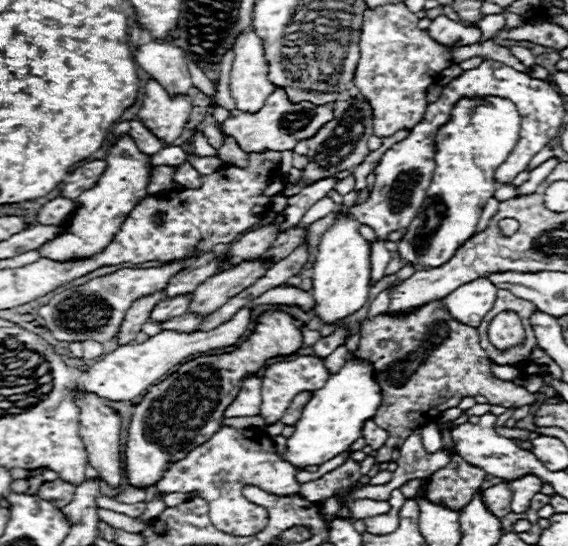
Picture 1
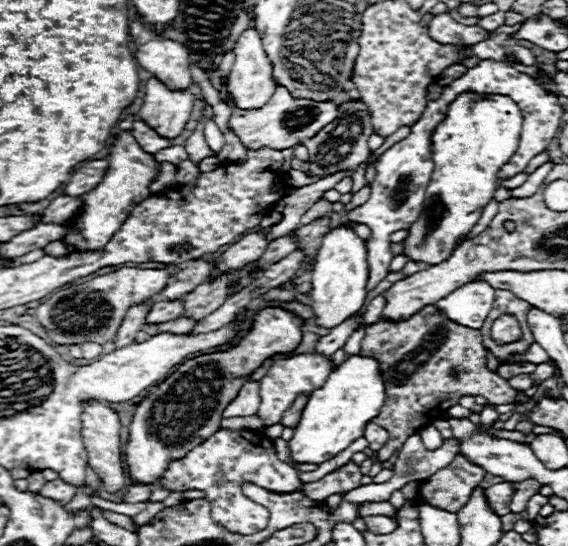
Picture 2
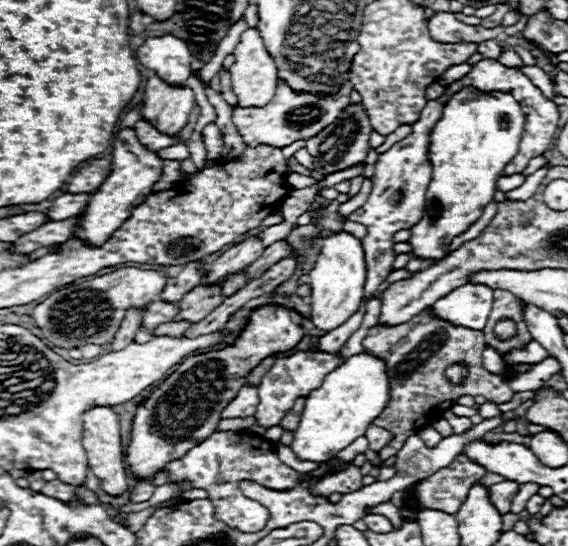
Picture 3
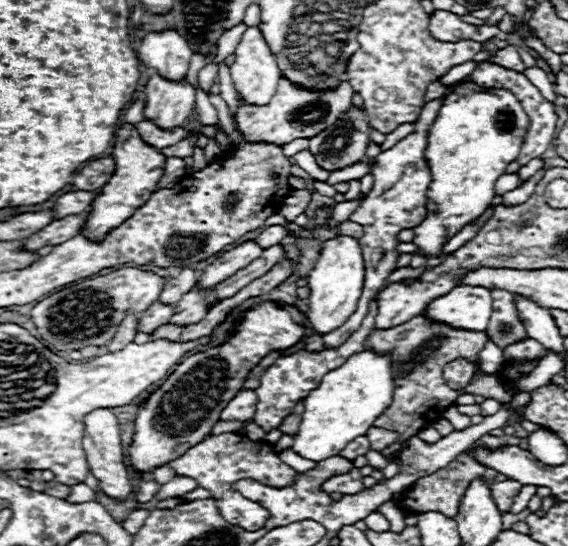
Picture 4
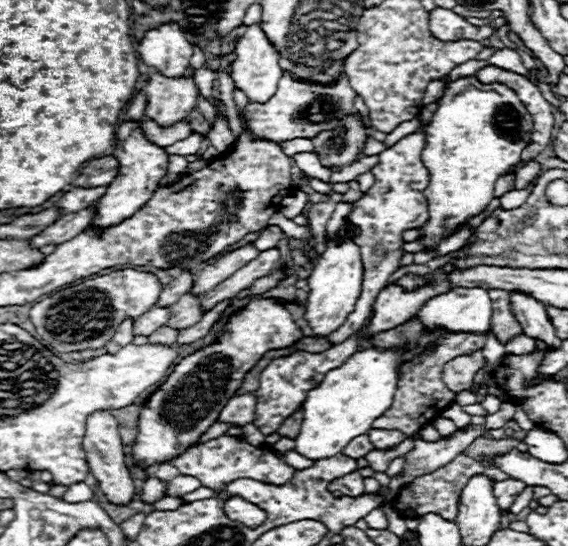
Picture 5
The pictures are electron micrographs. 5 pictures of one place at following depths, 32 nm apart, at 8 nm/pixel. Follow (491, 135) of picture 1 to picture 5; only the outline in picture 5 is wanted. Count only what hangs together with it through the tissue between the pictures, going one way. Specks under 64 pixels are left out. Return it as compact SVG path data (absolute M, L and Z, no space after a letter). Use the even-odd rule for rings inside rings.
M474 76L446 84L438 110L426 128L426 146L422 150L424 164L430 172L426 200L430 218L418 242L424 250L432 250L438 242L452 236L454 228L486 210L494 198L494 184L520 162L520 154L528 144L532 116L526 112L518 96L502 84L480 84Z

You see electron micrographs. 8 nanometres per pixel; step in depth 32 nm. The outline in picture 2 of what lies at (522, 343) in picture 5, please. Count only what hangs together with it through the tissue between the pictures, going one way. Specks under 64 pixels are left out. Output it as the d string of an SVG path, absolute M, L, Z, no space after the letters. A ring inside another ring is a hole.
M532 344L528 354L520 356L516 362L532 362L532 364L538 364L538 362L548 362L550 356L540 348L540 344Z

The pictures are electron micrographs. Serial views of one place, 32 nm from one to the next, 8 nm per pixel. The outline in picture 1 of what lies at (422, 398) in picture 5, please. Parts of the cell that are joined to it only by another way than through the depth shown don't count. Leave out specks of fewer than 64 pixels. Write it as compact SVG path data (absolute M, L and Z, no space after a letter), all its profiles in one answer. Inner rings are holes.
M434 300L434 302L428 302L426 306L414 308L410 314L404 314L404 312L386 314L384 312L372 320L364 318L358 322L356 330L360 332L358 350L350 352L348 360L358 358L358 360L372 362L376 380L382 390L382 406L378 406L378 414L374 414L374 422L388 432L388 438L386 438L382 450L378 450L378 454L376 454L378 464L390 462L394 448L402 446L412 430L430 424L430 420L436 420L444 410L458 406L458 402L466 396L474 398L474 396L482 394L488 398L488 404L504 406L504 408L520 408L520 406L535 402L538 398L538 392L529 393L522 386L492 378L490 360L488 360L486 352L480 348L476 328L454 320L452 314L446 310L446 306L442 306L442 300Z

